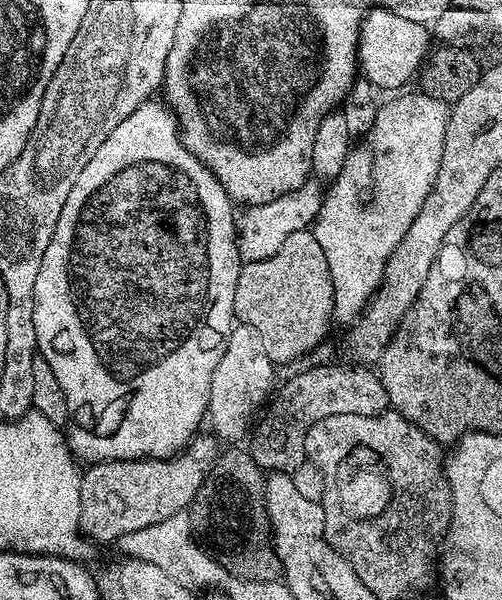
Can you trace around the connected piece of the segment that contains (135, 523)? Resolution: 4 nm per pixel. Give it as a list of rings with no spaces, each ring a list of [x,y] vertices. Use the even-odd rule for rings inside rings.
[[[197,434],[171,459],[108,459],[104,463],[91,464],[80,480],[80,530],[97,545],[115,544],[126,533],[134,533],[134,529],[166,521],[166,517],[191,508],[192,498],[218,458],[216,435],[204,434]]]

